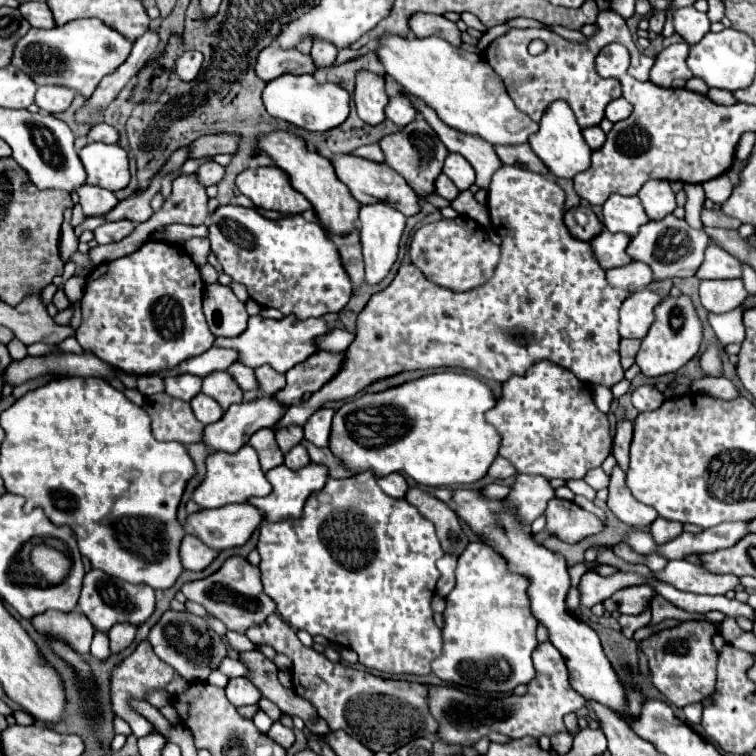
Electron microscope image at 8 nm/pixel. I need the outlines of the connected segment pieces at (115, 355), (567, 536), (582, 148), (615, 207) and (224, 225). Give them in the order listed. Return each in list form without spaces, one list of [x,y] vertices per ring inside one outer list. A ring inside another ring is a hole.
[[[148,240],[136,252],[100,264],[88,274],[82,298],[82,324],[76,330],[76,340],[84,350],[92,352],[106,364],[124,370],[126,374],[148,376],[172,370],[180,362],[210,350],[216,340],[204,322],[204,288],[198,266],[182,246]]]
[[[554,498],[552,502],[548,502],[546,518],[548,518],[546,528],[552,534],[556,534],[562,542],[568,542],[568,544],[576,544],[604,530],[604,524],[594,514],[586,512],[574,502],[560,500],[560,498]]]
[[[554,102],[552,106],[548,106],[548,110],[544,112],[544,118],[540,120],[538,134],[534,134],[530,138],[530,146],[532,146],[534,154],[546,164],[546,168],[556,178],[574,178],[576,174],[588,170],[592,150],[600,150],[604,146],[604,142],[606,142],[606,134],[602,132],[602,128],[592,126],[588,130],[582,130],[576,122],[576,116],[572,114],[572,110],[566,102]],[[582,134],[586,140],[582,138]],[[588,146],[592,150],[588,150]]]
[[[612,194],[604,202],[604,226],[610,232],[624,232],[628,236],[636,236],[638,228],[648,222],[648,216],[638,200],[638,196],[620,196]]]
[[[234,204],[218,206],[210,218],[208,240],[222,270],[232,276],[234,282],[246,286],[248,296],[260,306],[278,308],[284,316],[294,312],[294,316],[306,320],[340,312],[348,304],[352,282],[342,266],[336,244],[320,224],[308,222],[302,216],[268,220],[254,208]]]

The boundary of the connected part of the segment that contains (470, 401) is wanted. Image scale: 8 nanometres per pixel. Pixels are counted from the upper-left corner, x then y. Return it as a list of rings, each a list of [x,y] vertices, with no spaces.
[[[428,374],[398,388],[346,402],[334,416],[330,450],[356,472],[374,470],[376,476],[406,472],[422,486],[472,484],[486,476],[498,456],[500,434],[484,418],[494,406],[494,392],[476,376]]]

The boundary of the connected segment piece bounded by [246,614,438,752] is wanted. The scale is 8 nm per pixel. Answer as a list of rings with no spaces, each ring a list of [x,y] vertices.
[[[270,614],[262,624],[246,630],[246,636],[254,644],[268,644],[276,652],[292,658],[294,666],[290,674],[294,692],[316,706],[330,730],[344,730],[354,738],[360,738],[360,742],[364,742],[372,752],[396,752],[414,738],[432,738],[438,732],[438,724],[428,712],[426,686],[406,680],[384,680],[370,672],[330,662],[324,654],[304,646],[298,640],[296,630],[278,614]]]

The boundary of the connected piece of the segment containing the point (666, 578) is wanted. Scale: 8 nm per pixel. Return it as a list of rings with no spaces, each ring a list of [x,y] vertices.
[[[678,560],[678,562],[668,562],[664,570],[660,572],[652,572],[652,578],[664,584],[670,584],[682,592],[692,592],[692,594],[708,594],[708,596],[716,596],[716,594],[726,594],[728,590],[734,590],[740,580],[732,574],[708,574],[708,570],[690,564],[686,560]]]

